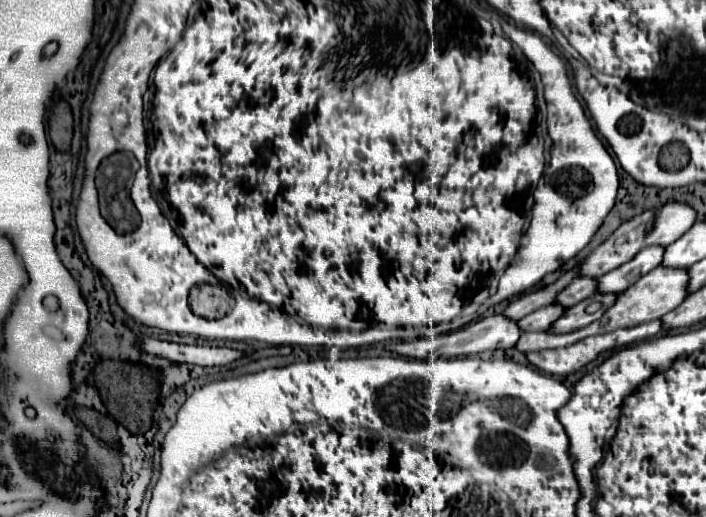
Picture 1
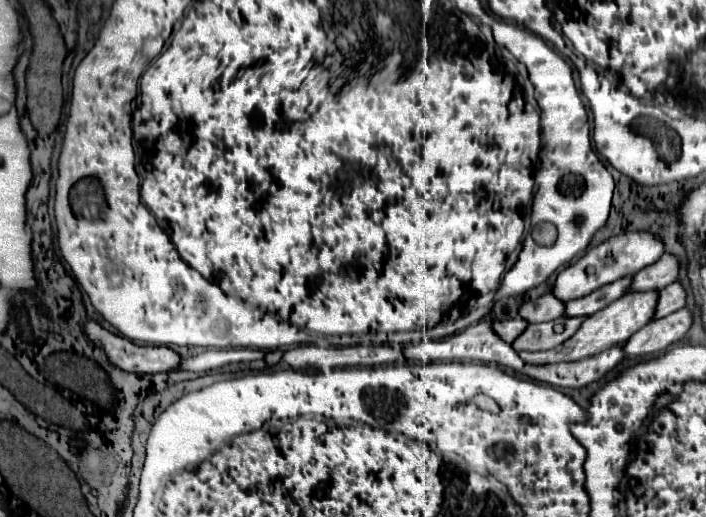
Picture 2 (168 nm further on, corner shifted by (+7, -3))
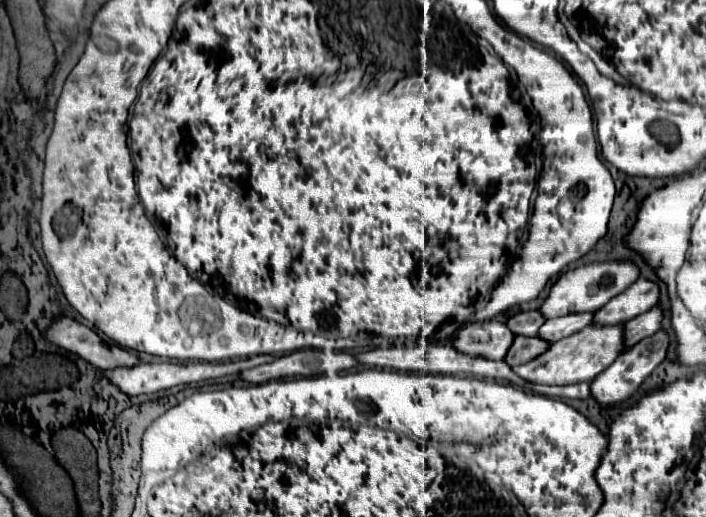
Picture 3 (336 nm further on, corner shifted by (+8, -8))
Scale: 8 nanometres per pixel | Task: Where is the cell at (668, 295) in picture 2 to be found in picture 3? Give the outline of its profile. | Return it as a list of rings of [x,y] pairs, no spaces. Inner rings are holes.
[[[654,307],[648,313],[642,313],[632,321],[628,321],[624,325],[624,351],[640,343],[644,337],[650,337],[652,333],[656,333],[660,329],[660,321],[662,321],[660,307]]]

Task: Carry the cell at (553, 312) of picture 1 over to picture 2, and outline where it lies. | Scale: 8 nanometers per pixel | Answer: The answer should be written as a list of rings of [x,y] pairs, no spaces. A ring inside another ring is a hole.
[[[521,316],[511,318],[511,320],[495,320],[495,324],[493,324],[495,332],[497,332],[505,342],[509,342],[509,344],[511,344],[527,326],[529,326],[529,322],[523,320]]]

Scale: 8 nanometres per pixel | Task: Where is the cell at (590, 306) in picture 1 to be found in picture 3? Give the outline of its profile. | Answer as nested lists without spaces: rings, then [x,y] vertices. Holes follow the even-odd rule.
[[[518,335],[518,337],[514,337],[512,349],[508,349],[504,361],[508,361],[510,367],[516,367],[516,365],[528,363],[534,357],[542,355],[546,349],[548,349],[548,343],[542,341],[540,337],[522,337],[522,335]]]

